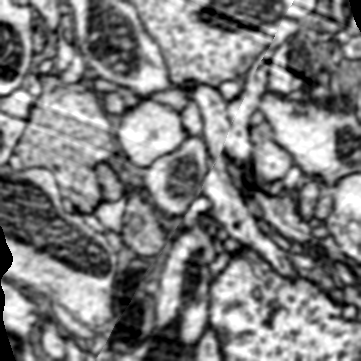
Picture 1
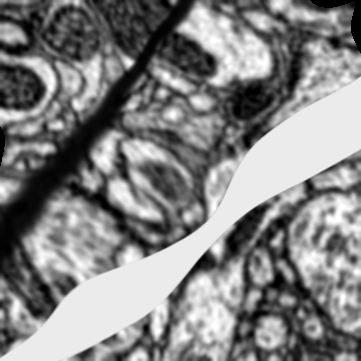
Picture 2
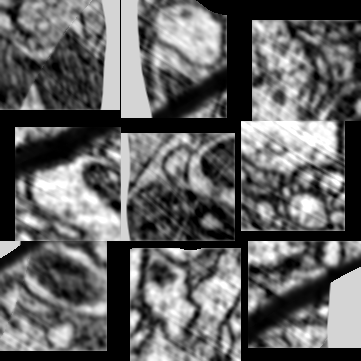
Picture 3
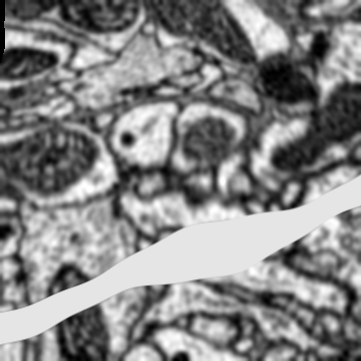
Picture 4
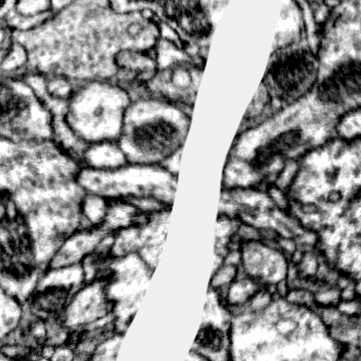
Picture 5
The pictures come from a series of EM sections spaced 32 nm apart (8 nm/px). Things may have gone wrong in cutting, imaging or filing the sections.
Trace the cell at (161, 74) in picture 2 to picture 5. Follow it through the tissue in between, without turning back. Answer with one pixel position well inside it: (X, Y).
(167, 33)

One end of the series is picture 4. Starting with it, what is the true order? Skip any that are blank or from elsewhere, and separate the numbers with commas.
4, 1, 5, 3, 2

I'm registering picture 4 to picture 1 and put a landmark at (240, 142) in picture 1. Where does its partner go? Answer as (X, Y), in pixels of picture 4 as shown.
(196, 301)

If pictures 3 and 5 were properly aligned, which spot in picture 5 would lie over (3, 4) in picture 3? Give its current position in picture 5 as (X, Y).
(168, 46)

